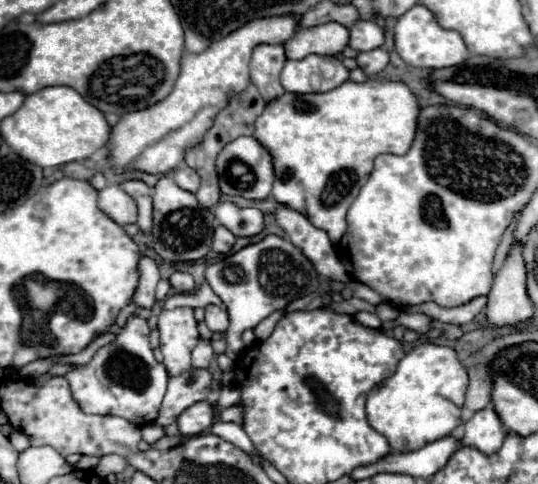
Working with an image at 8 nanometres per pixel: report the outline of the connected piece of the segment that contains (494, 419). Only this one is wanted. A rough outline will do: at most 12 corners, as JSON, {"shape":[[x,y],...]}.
{"shape":[[489,405],[467,423],[461,445],[485,455],[501,449],[505,427]]}

